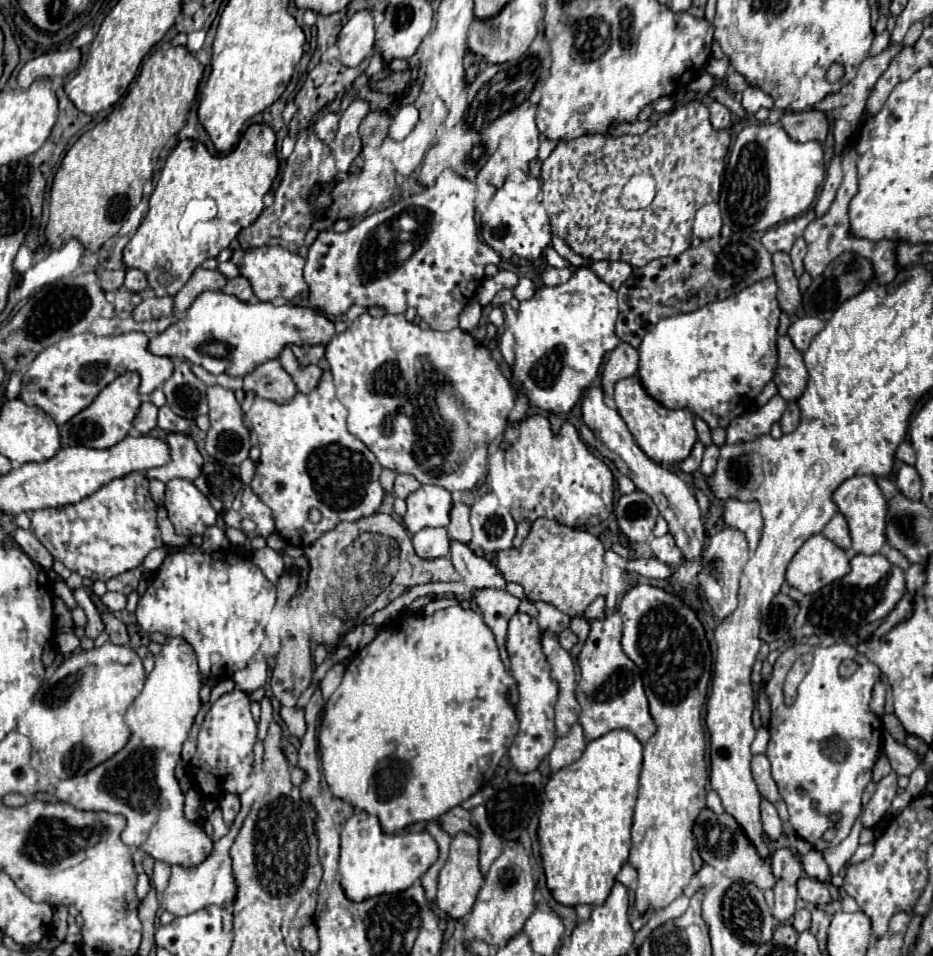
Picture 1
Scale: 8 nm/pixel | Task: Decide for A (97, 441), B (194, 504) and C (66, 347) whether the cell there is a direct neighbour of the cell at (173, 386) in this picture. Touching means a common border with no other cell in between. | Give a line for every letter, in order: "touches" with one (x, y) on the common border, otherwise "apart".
A: apart
B: apart
C: touches (169, 376)

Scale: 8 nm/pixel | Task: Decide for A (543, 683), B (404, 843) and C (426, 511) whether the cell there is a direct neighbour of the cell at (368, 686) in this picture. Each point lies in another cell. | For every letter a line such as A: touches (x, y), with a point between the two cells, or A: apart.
A: touches (516, 701)
B: touches (379, 822)
C: apart

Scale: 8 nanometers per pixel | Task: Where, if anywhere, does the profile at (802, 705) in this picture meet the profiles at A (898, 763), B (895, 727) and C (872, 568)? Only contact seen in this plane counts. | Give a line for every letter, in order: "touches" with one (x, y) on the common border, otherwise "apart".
A: touches (881, 742)
B: touches (882, 724)
C: touches (839, 642)

